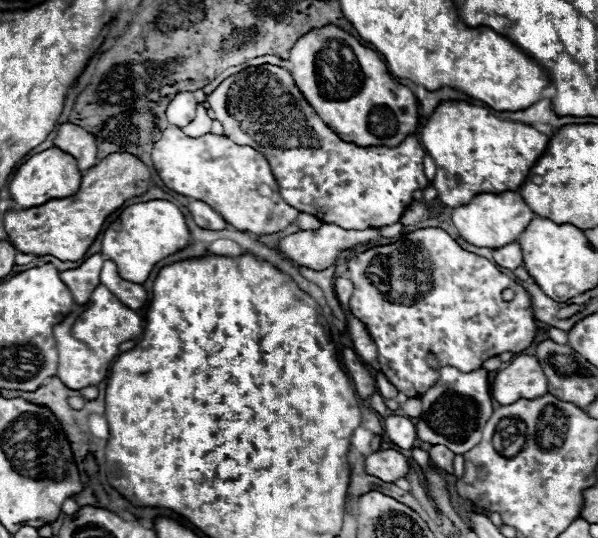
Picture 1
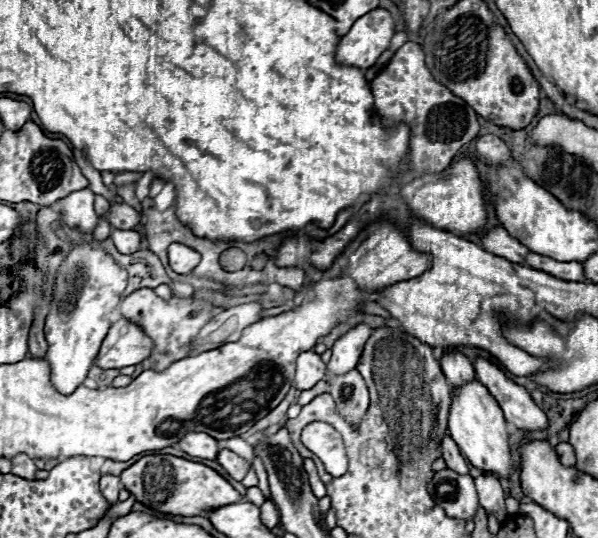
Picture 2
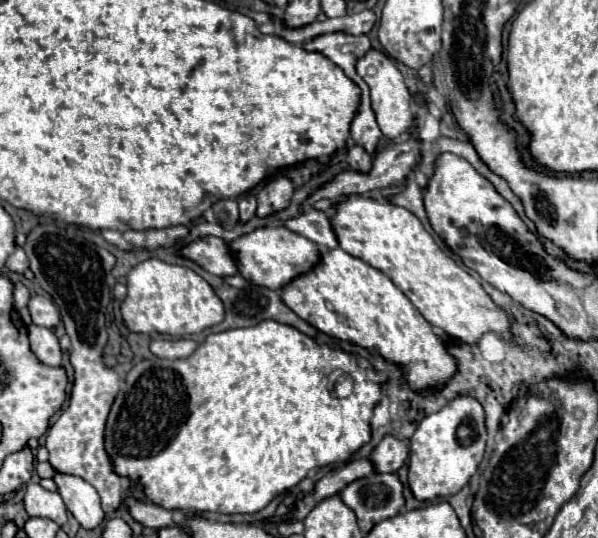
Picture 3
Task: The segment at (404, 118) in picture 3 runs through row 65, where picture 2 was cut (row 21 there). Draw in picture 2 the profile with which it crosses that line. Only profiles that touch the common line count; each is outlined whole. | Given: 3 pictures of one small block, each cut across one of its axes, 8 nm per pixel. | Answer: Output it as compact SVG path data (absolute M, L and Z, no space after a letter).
M376 8L362 16L336 46L336 62L354 68L370 68L390 46L394 36L394 18L388 10Z

